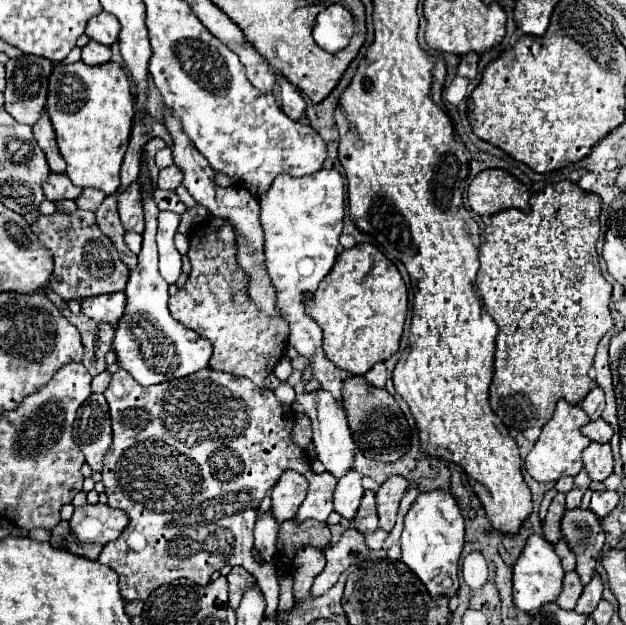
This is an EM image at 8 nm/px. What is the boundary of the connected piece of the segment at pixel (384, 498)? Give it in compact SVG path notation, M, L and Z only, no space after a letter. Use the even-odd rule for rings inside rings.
M391 476L387 478L381 488L377 490L377 512L379 512L379 526L385 532L391 532L395 526L399 502L403 500L403 494L407 490L409 482L403 476Z

